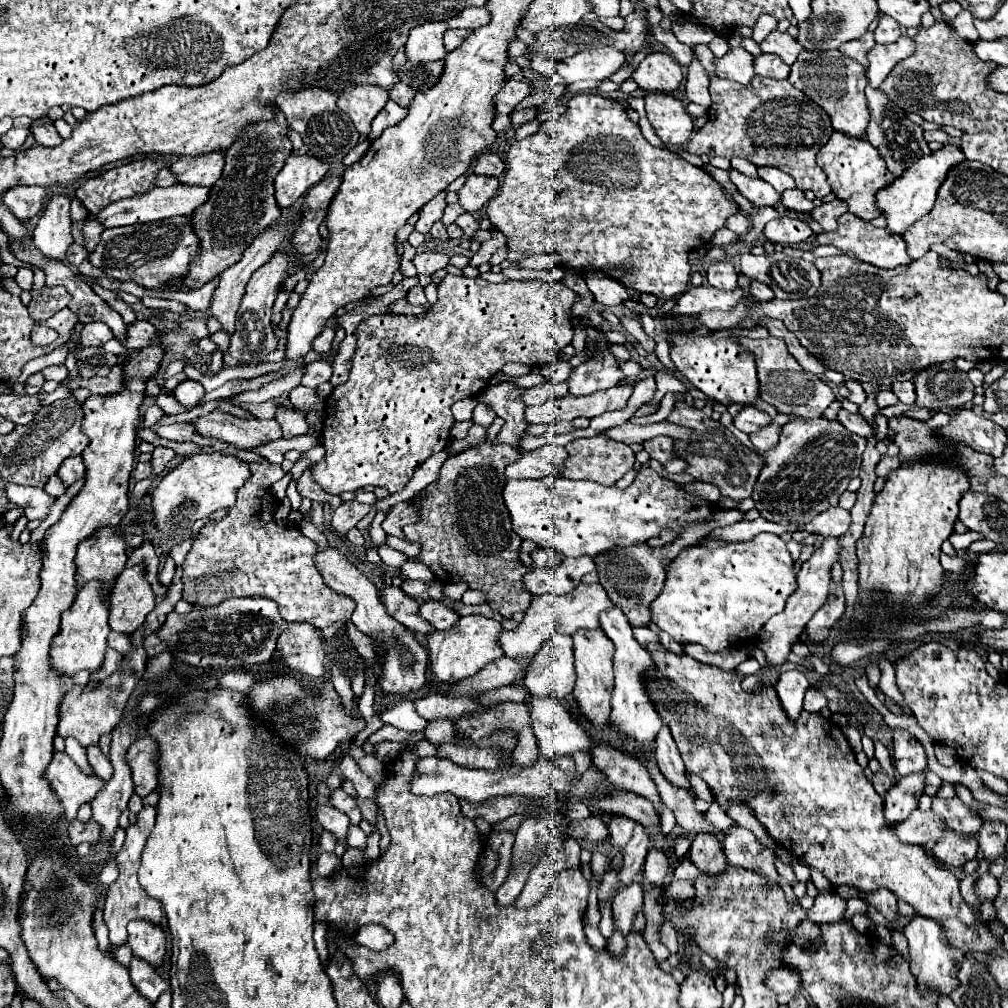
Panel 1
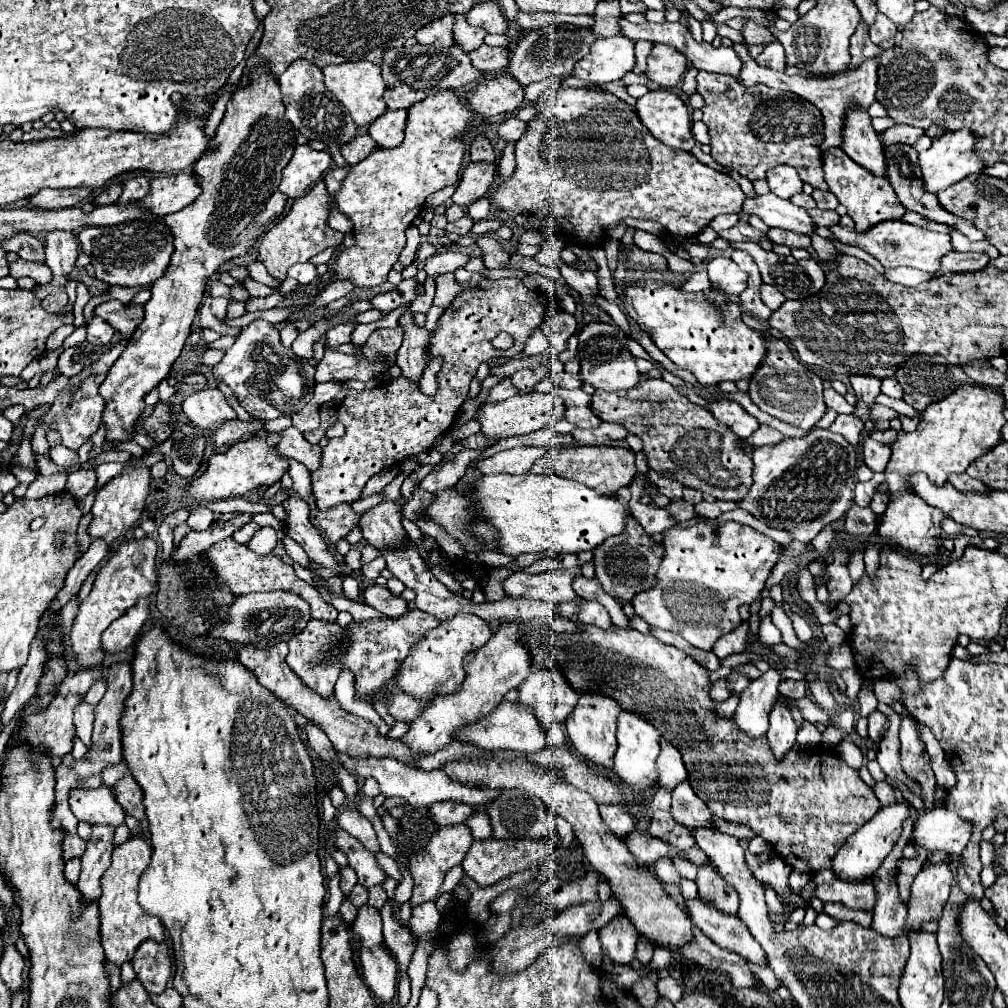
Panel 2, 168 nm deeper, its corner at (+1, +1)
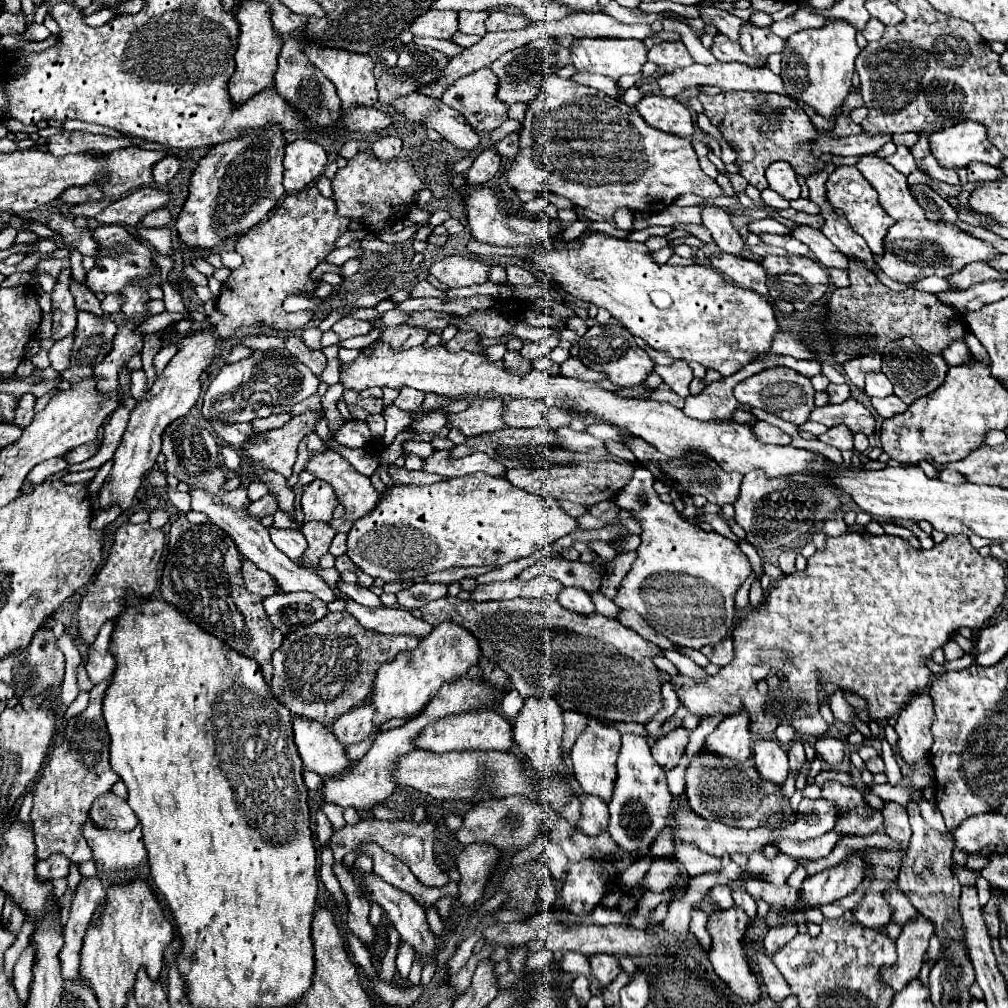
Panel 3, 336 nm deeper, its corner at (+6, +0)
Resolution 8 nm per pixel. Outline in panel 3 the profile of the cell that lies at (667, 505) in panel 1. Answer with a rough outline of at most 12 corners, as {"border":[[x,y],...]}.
{"border":[[473,473],[393,485],[347,533],[385,583],[499,567],[577,529]]}

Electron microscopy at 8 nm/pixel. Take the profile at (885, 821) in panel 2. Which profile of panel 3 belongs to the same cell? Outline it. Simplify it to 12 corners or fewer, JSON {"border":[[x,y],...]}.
{"border":[[863,859],[807,877],[799,887],[803,909],[853,893],[863,881]]}

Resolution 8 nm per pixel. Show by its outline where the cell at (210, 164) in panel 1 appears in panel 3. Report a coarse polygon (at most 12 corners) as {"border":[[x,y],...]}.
{"border":[[143,187],[95,215],[99,225],[137,227],[161,209],[167,191]]}

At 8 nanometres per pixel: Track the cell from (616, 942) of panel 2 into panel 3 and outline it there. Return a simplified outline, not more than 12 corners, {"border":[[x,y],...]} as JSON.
{"border":[[593,955],[591,975],[603,991],[621,973],[615,955]]}

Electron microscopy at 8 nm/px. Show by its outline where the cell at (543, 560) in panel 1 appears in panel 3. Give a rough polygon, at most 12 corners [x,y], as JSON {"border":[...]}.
{"border":[[539,559],[519,579],[537,575],[599,591],[601,573],[581,561]]}

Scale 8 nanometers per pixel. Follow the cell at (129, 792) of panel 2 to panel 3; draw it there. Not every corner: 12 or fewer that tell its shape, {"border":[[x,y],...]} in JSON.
{"border":[[97,797],[89,817],[99,829],[131,831],[139,819],[125,799]]}

